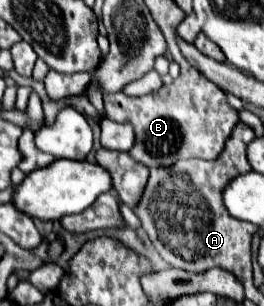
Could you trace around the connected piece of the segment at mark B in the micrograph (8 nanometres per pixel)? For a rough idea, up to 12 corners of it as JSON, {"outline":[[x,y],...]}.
{"outline":[[169,43],[181,75],[143,97],[103,95],[147,167],[215,159],[239,121]]}

